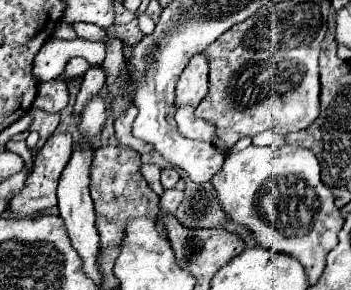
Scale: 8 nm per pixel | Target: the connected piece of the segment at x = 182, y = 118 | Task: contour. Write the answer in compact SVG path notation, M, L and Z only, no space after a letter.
M178 107L176 109L176 123L178 131L188 137L188 139L198 139L198 141L212 141L214 139L214 127L202 119L198 119L194 113L194 107Z

